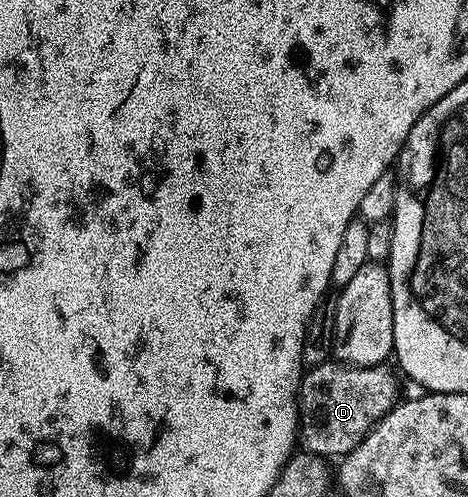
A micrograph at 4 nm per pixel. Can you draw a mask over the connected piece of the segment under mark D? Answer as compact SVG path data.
M340 362L309 368L297 387L297 434L300 447L322 458L346 456L398 403L397 384L387 369L385 366L354 368Z

